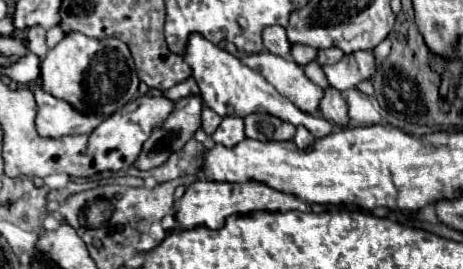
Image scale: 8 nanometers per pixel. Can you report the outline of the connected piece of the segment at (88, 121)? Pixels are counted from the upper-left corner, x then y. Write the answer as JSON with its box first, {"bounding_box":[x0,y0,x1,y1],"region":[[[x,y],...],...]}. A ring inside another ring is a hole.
{"bounding_box":[35,77,105,137],"region":[[[41,77],[35,79],[35,101],[39,107],[37,115],[37,131],[43,137],[63,137],[63,135],[79,135],[79,133],[91,133],[101,121],[105,121],[105,115],[87,115],[77,109],[73,109],[67,101],[55,99],[43,89]]]}

